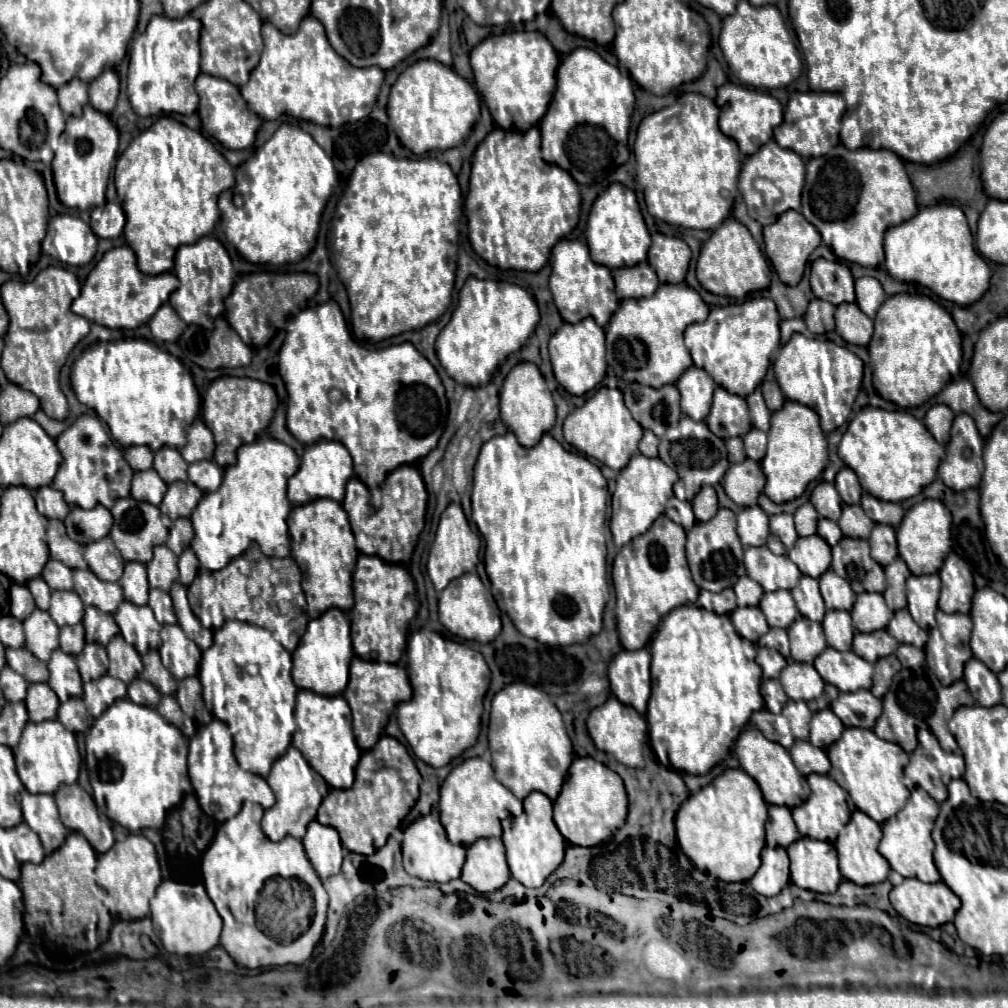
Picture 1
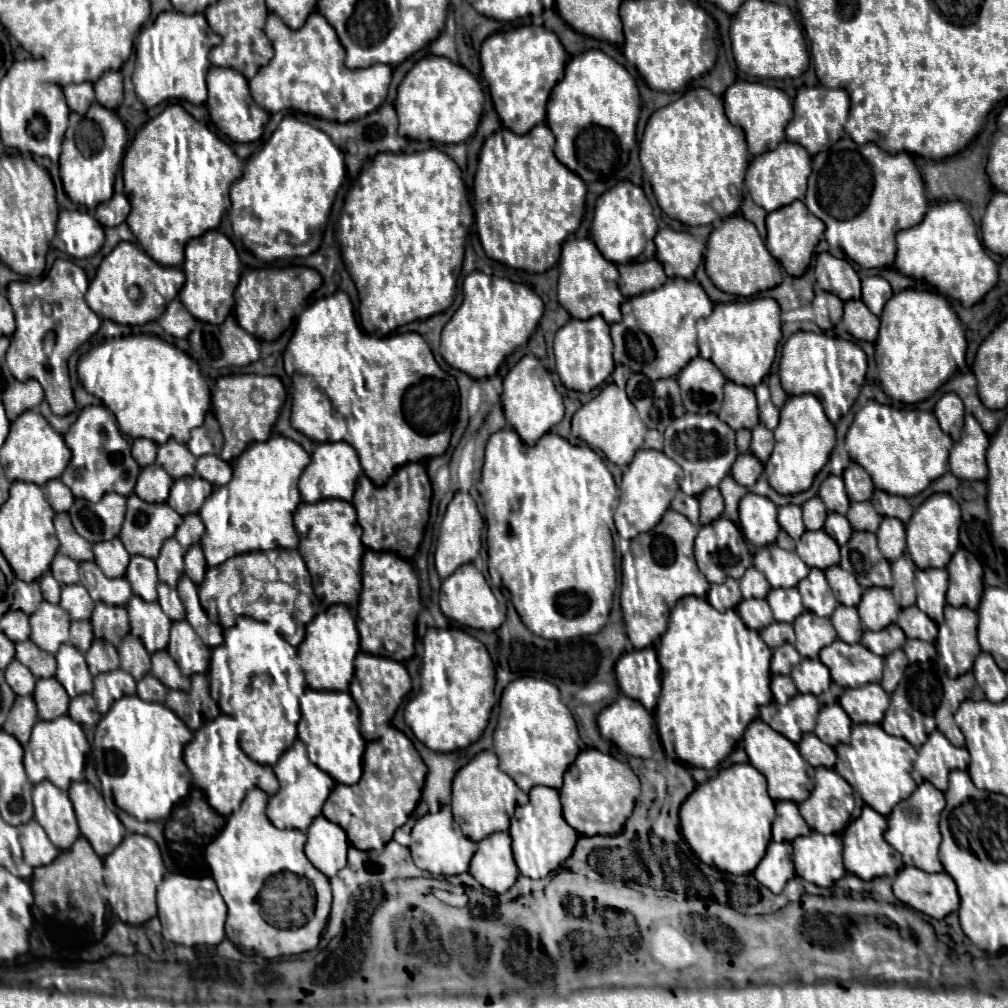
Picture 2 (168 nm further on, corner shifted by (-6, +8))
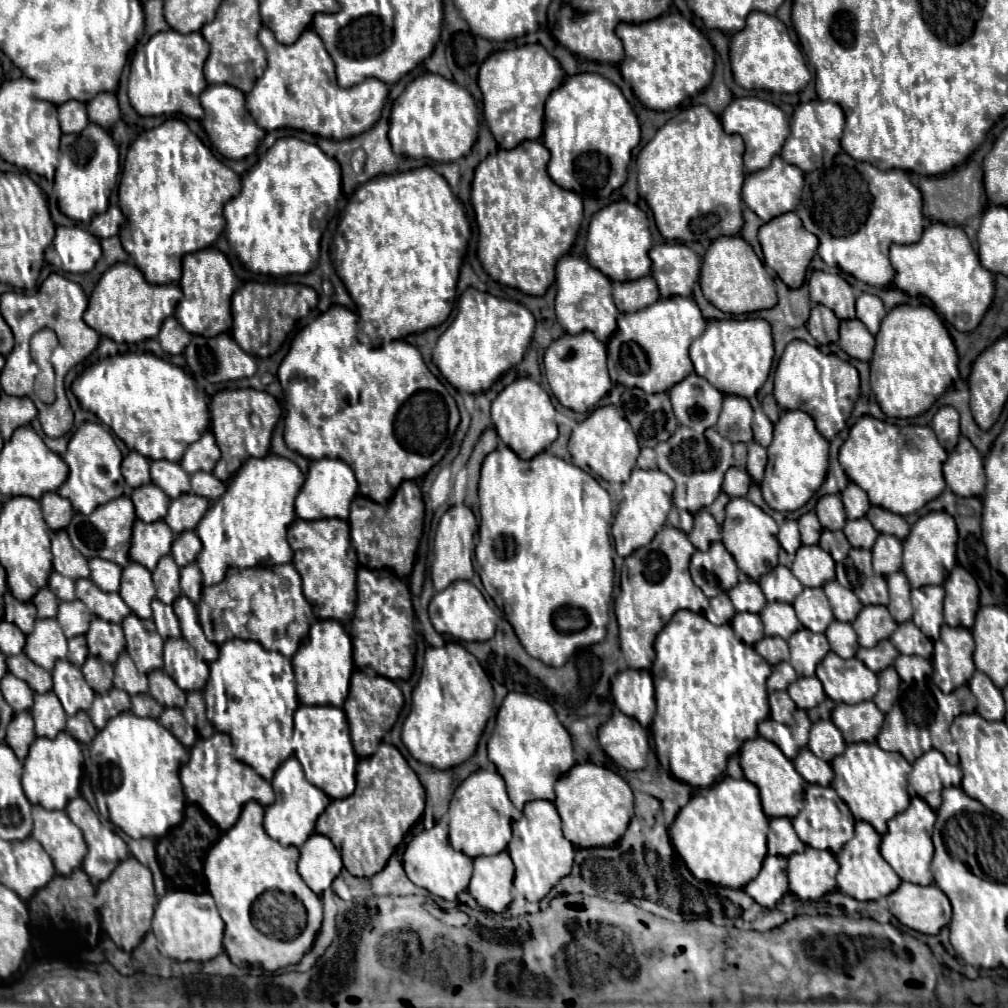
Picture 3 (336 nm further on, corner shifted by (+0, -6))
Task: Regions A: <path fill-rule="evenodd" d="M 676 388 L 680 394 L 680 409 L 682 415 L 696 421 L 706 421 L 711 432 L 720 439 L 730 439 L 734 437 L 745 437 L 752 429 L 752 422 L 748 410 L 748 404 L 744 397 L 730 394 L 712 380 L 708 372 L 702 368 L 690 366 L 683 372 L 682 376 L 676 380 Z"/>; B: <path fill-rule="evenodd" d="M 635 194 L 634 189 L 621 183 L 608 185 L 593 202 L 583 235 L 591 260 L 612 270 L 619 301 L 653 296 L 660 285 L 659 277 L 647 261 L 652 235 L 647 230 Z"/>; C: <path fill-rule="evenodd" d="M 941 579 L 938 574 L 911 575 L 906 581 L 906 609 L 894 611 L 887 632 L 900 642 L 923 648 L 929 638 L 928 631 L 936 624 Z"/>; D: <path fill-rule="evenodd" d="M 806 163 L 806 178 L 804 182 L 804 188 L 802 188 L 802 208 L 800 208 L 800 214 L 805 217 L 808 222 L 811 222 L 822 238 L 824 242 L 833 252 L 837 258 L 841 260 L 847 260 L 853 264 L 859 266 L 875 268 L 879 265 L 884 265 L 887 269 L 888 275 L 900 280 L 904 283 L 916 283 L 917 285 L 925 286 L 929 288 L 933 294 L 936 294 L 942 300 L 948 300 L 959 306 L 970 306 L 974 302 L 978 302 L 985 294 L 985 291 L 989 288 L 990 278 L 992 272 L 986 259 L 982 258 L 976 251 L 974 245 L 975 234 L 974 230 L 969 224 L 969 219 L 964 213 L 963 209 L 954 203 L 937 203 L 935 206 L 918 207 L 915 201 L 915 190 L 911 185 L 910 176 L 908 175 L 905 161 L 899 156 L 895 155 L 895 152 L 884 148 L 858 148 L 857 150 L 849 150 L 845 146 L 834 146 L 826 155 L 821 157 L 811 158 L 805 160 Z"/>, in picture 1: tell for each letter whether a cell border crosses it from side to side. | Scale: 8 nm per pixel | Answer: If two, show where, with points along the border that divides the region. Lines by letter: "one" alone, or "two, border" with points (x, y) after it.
A: two, border (717, 385), (712, 393), (711, 407), (707, 412), (706, 420)
B: two, border (646, 261), (640, 261), (629, 266), (616, 267), (612, 270)
C: two, border (906, 609), (912, 619), (927, 631)
D: two, border (918, 207), (915, 213), (908, 219), (892, 225), (884, 233), (883, 263)

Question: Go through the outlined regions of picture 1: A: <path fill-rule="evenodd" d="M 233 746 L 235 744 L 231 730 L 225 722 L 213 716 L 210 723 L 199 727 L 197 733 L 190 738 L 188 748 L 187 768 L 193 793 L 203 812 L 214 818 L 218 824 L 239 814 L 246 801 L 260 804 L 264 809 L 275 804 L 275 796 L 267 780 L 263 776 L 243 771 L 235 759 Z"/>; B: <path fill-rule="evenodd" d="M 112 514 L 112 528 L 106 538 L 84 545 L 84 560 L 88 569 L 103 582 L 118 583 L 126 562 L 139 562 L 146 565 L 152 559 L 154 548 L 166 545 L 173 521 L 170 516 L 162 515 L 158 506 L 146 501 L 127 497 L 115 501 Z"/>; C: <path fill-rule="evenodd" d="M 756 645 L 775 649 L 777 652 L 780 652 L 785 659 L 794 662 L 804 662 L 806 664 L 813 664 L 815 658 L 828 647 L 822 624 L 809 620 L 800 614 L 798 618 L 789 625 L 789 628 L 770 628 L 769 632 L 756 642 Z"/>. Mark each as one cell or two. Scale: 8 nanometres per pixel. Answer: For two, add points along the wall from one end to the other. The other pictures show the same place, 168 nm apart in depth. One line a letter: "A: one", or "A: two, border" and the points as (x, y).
A: one
B: two, border (108, 534), (119, 554), (126, 561)
C: two, border (786, 629), (789, 640), (789, 659)

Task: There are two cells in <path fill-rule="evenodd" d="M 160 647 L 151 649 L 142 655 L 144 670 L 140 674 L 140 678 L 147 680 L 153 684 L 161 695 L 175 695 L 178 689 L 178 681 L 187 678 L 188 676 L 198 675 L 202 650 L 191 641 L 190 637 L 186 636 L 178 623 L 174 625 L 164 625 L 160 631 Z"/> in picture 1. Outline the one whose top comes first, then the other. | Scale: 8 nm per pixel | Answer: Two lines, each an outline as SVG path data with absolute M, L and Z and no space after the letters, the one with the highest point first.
M178 623L164 625L160 631L160 641L160 659L173 677L180 681L198 675L202 650L186 636Z
M151 649L142 655L144 670L140 678L153 684L161 695L175 695L178 689L178 680L162 664L158 649Z

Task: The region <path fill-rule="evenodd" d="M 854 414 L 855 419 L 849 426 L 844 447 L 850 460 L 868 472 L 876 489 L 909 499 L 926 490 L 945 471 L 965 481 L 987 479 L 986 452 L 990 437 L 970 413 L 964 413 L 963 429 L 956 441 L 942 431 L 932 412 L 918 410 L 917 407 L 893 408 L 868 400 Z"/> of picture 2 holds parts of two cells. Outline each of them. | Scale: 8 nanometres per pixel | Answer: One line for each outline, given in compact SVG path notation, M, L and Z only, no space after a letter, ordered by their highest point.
M868 400L858 411L847 432L844 447L850 460L868 472L874 488L902 496L918 495L948 471L948 457L953 439L942 431L937 417L918 408L893 408Z
M964 413L964 425L959 440L954 441L948 457L948 471L961 480L986 481L986 452L990 445L988 433L976 417Z

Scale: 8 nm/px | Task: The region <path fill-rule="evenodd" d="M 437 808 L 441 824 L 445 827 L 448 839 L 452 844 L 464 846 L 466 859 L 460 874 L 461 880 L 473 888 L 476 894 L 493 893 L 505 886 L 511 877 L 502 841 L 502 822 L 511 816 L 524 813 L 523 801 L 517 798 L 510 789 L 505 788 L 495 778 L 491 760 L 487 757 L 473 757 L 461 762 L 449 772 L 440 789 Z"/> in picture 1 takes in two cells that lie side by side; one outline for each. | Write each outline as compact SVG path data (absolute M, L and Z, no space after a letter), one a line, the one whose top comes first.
M484 756L469 758L453 768L441 786L438 802L440 822L448 839L465 849L479 838L502 837L502 822L524 813L523 801L495 778L491 760Z
M502 837L479 838L466 849L466 859L460 874L461 880L473 888L476 894L493 893L505 886L511 877Z

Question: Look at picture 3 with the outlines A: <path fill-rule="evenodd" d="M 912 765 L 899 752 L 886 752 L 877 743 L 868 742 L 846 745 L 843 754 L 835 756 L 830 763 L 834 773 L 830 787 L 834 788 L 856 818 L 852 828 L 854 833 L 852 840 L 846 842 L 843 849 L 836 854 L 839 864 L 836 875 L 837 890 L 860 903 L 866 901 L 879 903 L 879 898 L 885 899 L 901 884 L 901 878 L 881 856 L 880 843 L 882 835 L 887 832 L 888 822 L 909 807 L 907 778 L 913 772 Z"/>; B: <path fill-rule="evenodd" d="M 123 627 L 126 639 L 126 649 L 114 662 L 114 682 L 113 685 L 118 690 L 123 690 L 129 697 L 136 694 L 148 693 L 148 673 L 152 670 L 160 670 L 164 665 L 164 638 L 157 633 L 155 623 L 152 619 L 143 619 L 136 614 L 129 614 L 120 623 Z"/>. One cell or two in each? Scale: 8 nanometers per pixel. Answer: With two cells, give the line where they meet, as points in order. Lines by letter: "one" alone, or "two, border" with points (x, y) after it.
A: two, border (856, 821), (866, 821), (881, 835)
B: two, border (126, 650), (134, 664), (146, 674)

